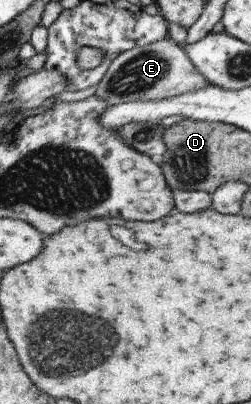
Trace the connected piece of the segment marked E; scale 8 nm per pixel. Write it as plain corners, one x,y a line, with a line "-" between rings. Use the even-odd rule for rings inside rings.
170,38
150,47
140,47
121,54
98,85
95,96
107,105
121,105
132,101
172,99
187,92
209,87
207,77
193,65
189,54

